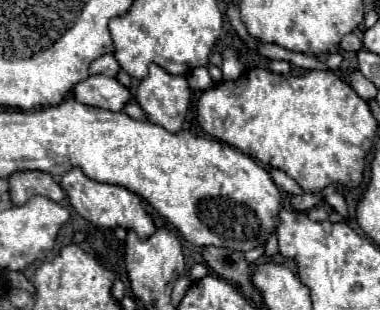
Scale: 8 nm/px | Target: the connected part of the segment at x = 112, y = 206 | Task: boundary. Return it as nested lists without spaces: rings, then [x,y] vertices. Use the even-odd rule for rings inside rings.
[[[73,168],[65,176],[61,176],[59,184],[69,194],[71,206],[87,222],[95,224],[97,228],[125,228],[125,230],[135,230],[137,236],[139,236],[139,240],[147,240],[157,230],[153,216],[143,208],[143,200],[137,194],[133,194],[131,190],[123,188],[123,186],[111,186],[111,184],[95,182],[95,180],[87,178],[79,168]]]

